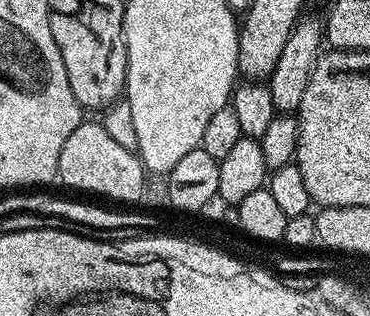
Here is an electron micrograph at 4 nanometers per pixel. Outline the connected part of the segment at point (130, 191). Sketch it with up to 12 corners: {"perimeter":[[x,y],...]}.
{"perimeter":[[84,120],[60,152],[74,190],[138,202],[147,171],[135,151]]}

